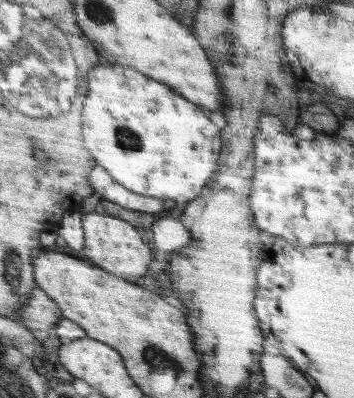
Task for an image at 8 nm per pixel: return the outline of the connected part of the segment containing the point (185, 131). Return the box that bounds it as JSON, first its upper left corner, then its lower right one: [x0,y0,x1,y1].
[83,60,224,201]

